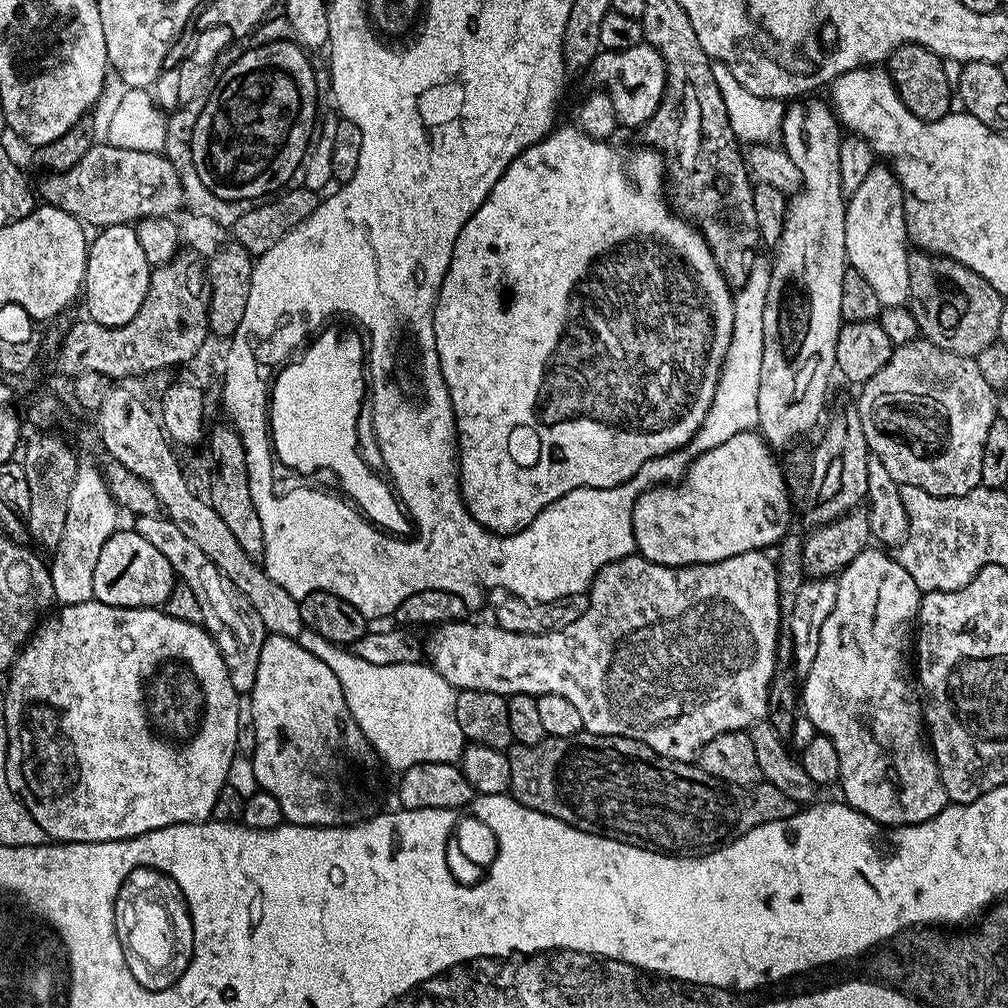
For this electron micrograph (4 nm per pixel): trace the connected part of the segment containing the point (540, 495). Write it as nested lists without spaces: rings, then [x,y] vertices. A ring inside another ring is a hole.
[[[579,127],[560,128],[548,133],[544,139],[536,144],[524,149],[515,160],[510,162],[510,166],[494,182],[494,190],[482,202],[480,209],[470,217],[466,226],[456,239],[454,254],[450,258],[450,266],[446,270],[446,278],[442,282],[440,292],[436,296],[436,309],[434,310],[434,342],[438,350],[440,359],[440,369],[442,378],[448,387],[450,402],[454,406],[456,415],[456,434],[458,437],[458,463],[460,466],[460,497],[464,500],[464,505],[470,510],[470,514],[477,520],[483,528],[489,532],[497,532],[499,536],[510,536],[514,532],[521,532],[546,506],[550,506],[562,494],[570,494],[570,490],[579,488],[613,488],[638,474],[638,470],[648,460],[653,460],[655,456],[665,456],[671,452],[677,452],[690,443],[696,436],[696,432],[704,424],[706,414],[712,405],[712,394],[716,390],[716,380],[720,376],[720,371],[726,358],[726,350],[730,346],[730,338],[734,330],[734,299],[733,289],[730,287],[724,275],[721,274],[719,266],[714,262],[714,254],[710,254],[710,246],[704,241],[704,235],[700,233],[685,217],[677,214],[670,207],[666,199],[666,165],[663,156],[659,152],[644,146],[641,152],[636,152],[628,160],[628,172],[624,169],[624,156],[613,145],[606,140],[595,140],[590,138],[585,132],[580,131]]]

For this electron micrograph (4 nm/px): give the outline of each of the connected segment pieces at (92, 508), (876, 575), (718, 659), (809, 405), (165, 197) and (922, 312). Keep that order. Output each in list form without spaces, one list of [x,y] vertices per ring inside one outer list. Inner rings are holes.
[[[88,456],[76,465],[75,482],[67,502],[65,529],[49,561],[49,572],[54,585],[55,601],[61,605],[77,604],[94,598],[94,571],[102,546],[118,530],[120,507],[109,492],[101,467]]]
[[[876,546],[865,548],[862,554],[858,554],[858,558],[854,558],[854,562],[850,562],[850,566],[844,568],[836,580],[838,598],[834,602],[834,610],[830,610],[830,618],[826,618],[826,623],[820,631],[818,654],[814,657],[814,666],[810,666],[807,676],[802,680],[802,712],[814,724],[817,733],[825,736],[830,742],[834,742],[834,750],[838,750],[838,766],[840,767],[838,788],[844,791],[843,803],[866,814],[866,818],[874,818],[874,822],[889,828],[905,828],[907,824],[921,824],[927,820],[933,820],[950,801],[942,786],[942,778],[936,765],[936,755],[933,754],[929,741],[926,739],[922,696],[914,683],[914,668],[910,663],[910,641],[914,636],[914,621],[920,611],[922,593],[914,582],[914,578],[906,574],[899,559],[892,557],[891,560],[887,554],[889,554],[887,551]]]
[[[761,550],[734,554],[734,558],[722,558],[722,562],[671,568],[643,560],[639,554],[633,554],[618,562],[602,566],[602,570],[598,570],[598,574],[592,580],[592,587],[586,593],[588,598],[586,610],[582,618],[574,618],[570,626],[562,626],[556,632],[518,634],[510,630],[502,630],[495,622],[441,624],[431,629],[432,637],[429,638],[428,644],[426,640],[426,660],[435,672],[442,674],[442,678],[446,678],[446,682],[450,682],[457,690],[466,688],[490,690],[505,698],[514,694],[530,694],[535,697],[542,694],[562,694],[562,698],[568,699],[574,706],[574,710],[578,710],[585,732],[593,732],[599,736],[634,738],[666,758],[692,762],[699,757],[700,751],[711,739],[730,731],[750,730],[767,717],[768,691],[776,669],[776,647],[782,635],[776,565],[773,557],[768,555],[767,551]]]
[[[812,100],[805,110],[804,116],[800,112],[789,111],[782,125],[782,150],[794,162],[794,166],[800,172],[802,187],[798,194],[791,197],[788,205],[788,213],[784,218],[784,229],[782,238],[776,243],[774,255],[770,260],[772,277],[770,278],[770,290],[766,290],[766,310],[762,310],[762,374],[760,375],[760,385],[758,386],[758,431],[765,440],[768,447],[773,450],[784,450],[789,445],[797,443],[802,436],[806,435],[812,427],[820,420],[820,415],[824,412],[824,399],[828,396],[828,379],[834,376],[836,366],[836,347],[838,346],[838,334],[842,323],[842,274],[848,264],[846,254],[846,222],[844,221],[844,209],[846,207],[846,197],[840,190],[840,179],[838,178],[838,150],[842,139],[842,128],[836,119],[835,111],[827,103],[820,100]]]
[[[96,142],[76,165],[64,171],[49,171],[44,177],[40,188],[38,184],[39,199],[47,207],[66,210],[85,226],[93,224],[96,230],[151,216],[172,216],[184,203],[178,172],[163,154],[118,149],[107,142]]]
[[[919,250],[909,251],[908,269],[910,270],[908,304],[918,322],[920,336],[923,339],[950,354],[973,358],[982,354],[982,350],[986,350],[986,346],[997,343],[998,322],[1006,300],[998,290],[994,290],[994,286],[990,286],[990,282],[986,282],[986,278],[982,278],[982,274],[974,274],[974,270],[962,266],[949,256],[934,256],[931,252]]]

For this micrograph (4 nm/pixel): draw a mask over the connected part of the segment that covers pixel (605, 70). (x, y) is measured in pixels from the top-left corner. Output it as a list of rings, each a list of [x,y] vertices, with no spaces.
[[[643,42],[626,50],[607,52],[600,50],[590,65],[590,73],[599,87],[614,102],[616,119],[621,125],[639,129],[658,110],[666,86],[666,66],[662,54]]]

